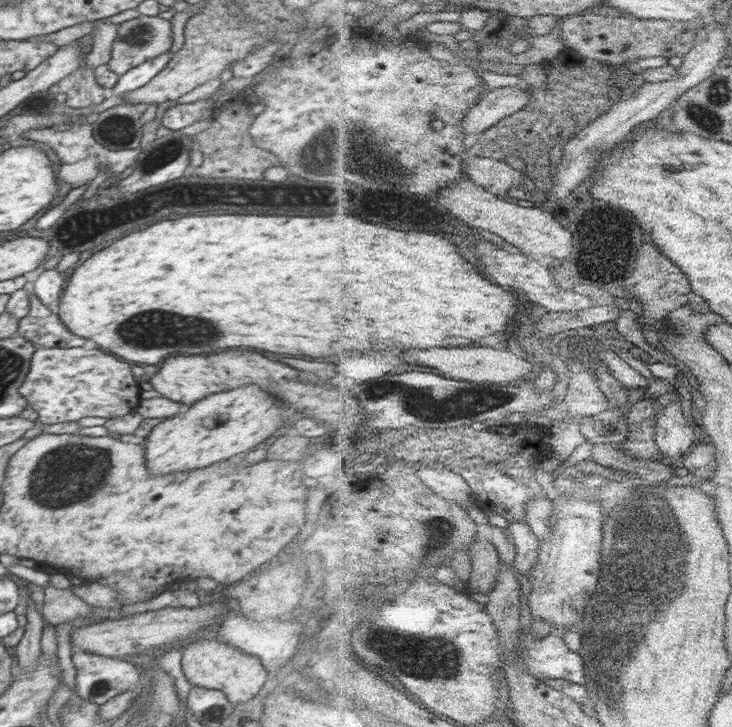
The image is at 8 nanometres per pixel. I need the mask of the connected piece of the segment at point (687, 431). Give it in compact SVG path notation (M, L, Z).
M680 402L668 405L657 421L657 444L668 464L681 464L698 443L696 430L684 415Z

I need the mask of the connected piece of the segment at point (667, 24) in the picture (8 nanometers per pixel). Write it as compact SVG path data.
M591 10L569 15L560 30L561 37L568 48L579 50L584 56L594 58L602 63L609 63L619 68L624 62L640 60L651 56L686 56L693 48L696 38L710 22L698 16L694 21L669 19L639 19L623 15L619 18L600 15Z

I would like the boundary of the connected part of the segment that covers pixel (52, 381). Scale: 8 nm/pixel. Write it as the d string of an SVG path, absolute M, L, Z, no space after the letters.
M38 347L31 358L31 368L20 385L19 393L37 413L39 424L74 422L84 416L114 418L135 412L141 401L139 382L134 380L131 363L124 361L100 348L41 348Z

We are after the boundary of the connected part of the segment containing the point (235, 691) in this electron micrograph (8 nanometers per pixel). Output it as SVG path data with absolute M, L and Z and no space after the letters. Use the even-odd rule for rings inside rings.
M210 637L208 641L206 639L197 641L196 639L187 642L181 662L183 672L192 686L221 690L225 692L232 704L236 704L240 709L243 709L247 703L258 700L258 692L264 686L268 677L264 672L264 666L254 656L223 640L214 642ZM194 643L198 646L196 650L192 650Z

